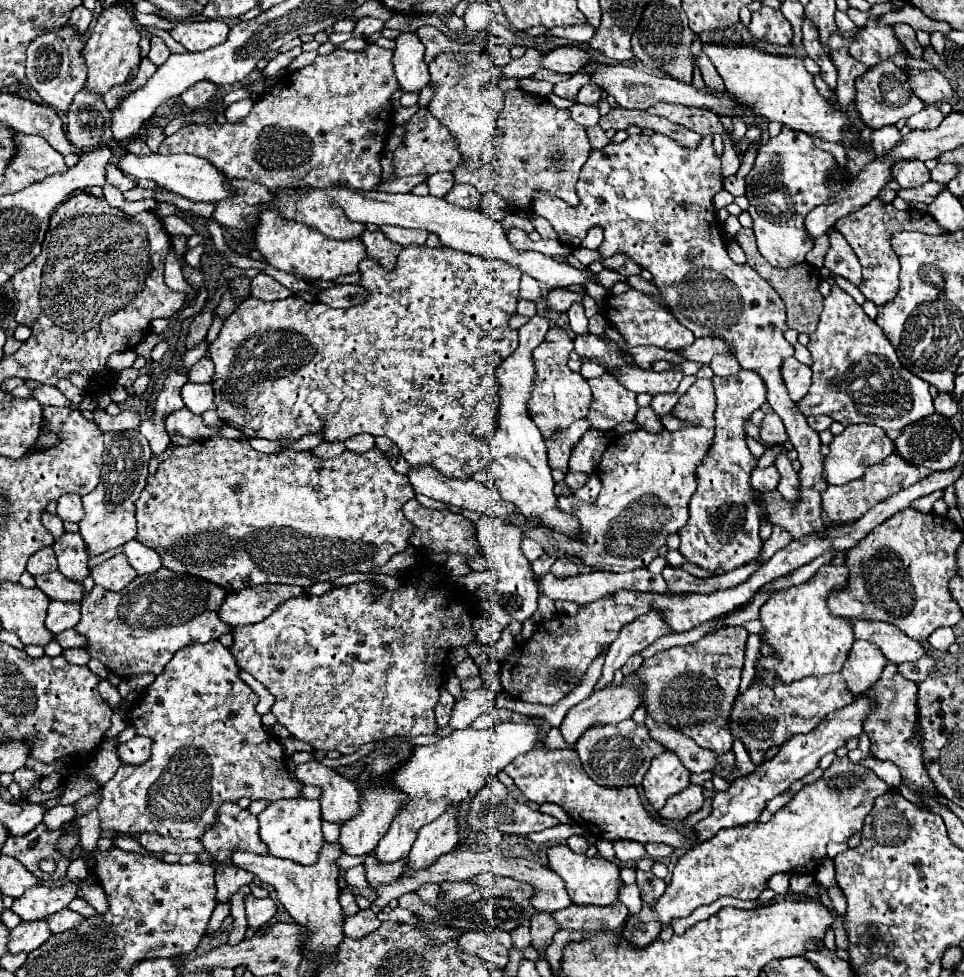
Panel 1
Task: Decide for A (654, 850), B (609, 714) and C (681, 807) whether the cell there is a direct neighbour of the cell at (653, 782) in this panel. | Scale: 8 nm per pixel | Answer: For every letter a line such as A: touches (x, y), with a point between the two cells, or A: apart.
A: apart
B: apart
C: touches (671, 796)

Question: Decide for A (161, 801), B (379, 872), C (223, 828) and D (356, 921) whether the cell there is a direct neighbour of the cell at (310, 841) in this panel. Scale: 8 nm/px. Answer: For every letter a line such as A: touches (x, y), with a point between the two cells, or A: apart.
A: touches (285, 798)
B: apart
C: touches (259, 836)
D: apart

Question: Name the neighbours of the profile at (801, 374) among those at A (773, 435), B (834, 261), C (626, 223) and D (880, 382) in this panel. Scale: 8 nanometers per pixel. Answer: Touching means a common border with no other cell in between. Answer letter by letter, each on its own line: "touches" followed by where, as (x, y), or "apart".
A: apart
B: apart
C: touches (783, 379)
D: touches (809, 385)

